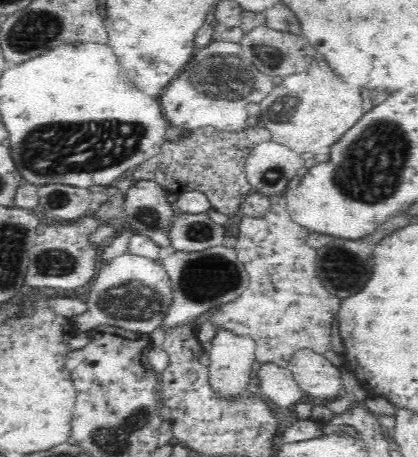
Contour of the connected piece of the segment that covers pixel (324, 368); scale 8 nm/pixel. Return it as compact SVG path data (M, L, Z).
M299 348L290 355L287 366L299 388L314 399L337 400L343 394L340 370L312 349Z

